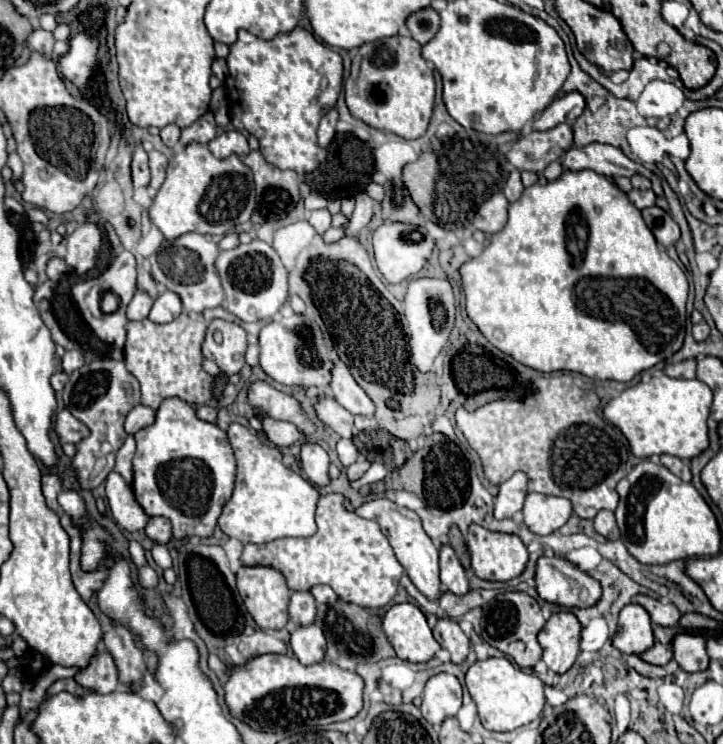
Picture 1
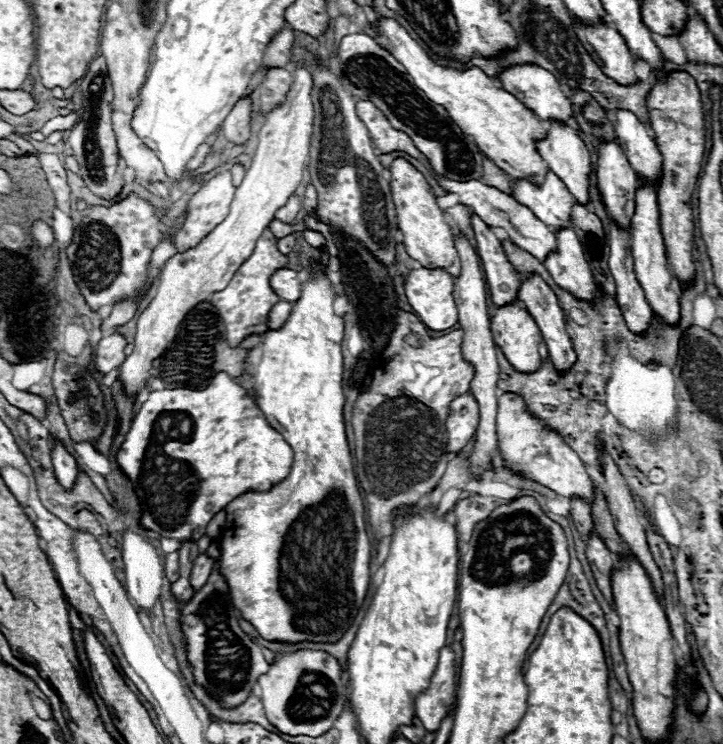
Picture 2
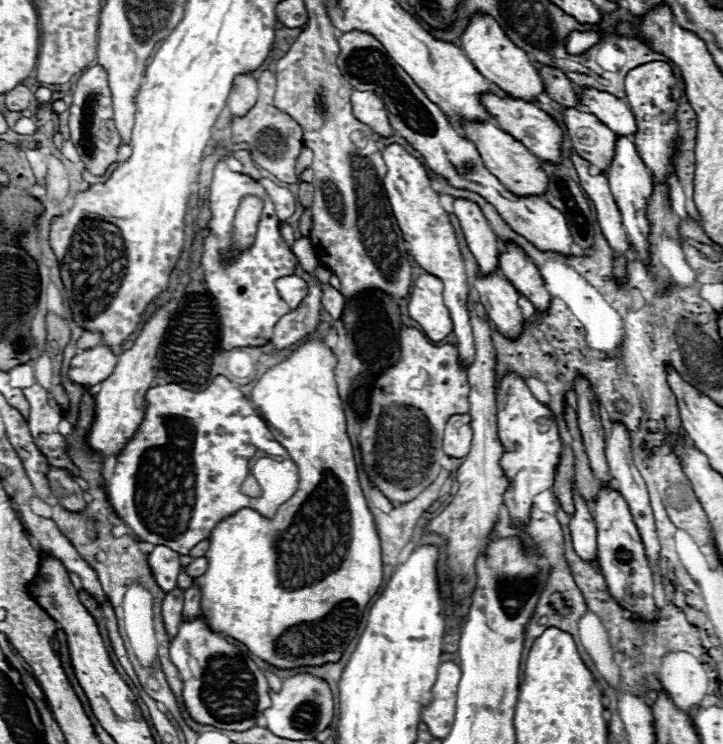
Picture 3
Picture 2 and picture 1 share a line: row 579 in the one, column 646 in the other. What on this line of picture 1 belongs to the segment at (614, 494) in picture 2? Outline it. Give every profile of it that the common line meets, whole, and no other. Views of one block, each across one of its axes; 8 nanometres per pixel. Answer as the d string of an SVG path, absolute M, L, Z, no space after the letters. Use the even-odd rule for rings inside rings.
M656 642L652 648L648 648L646 652L642 652L642 654L640 654L640 658L642 658L642 660L646 660L646 662L650 662L650 664L664 666L664 664L672 658L672 646Z

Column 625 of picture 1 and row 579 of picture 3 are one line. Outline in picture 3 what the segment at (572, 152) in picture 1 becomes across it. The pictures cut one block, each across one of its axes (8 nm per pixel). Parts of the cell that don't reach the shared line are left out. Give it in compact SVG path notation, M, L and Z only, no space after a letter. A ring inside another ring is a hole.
M154 546L154 550L148 554L148 564L162 592L172 592L180 572L180 554L168 546Z

